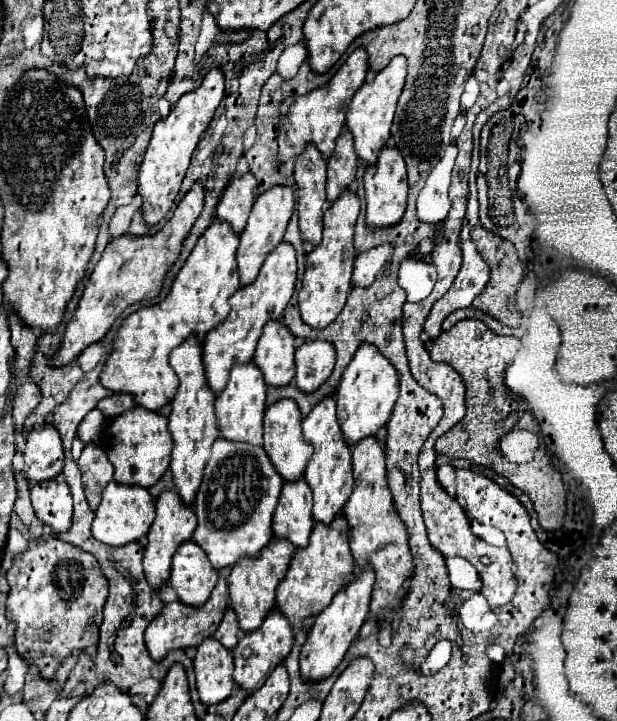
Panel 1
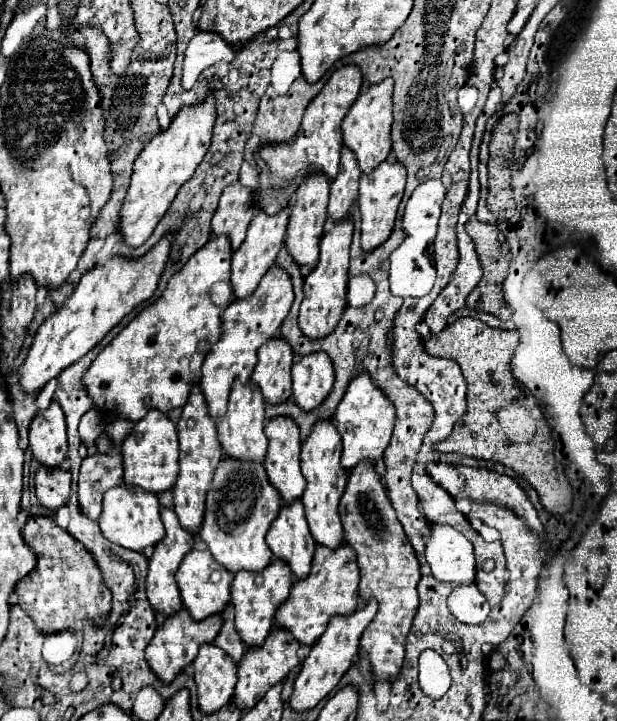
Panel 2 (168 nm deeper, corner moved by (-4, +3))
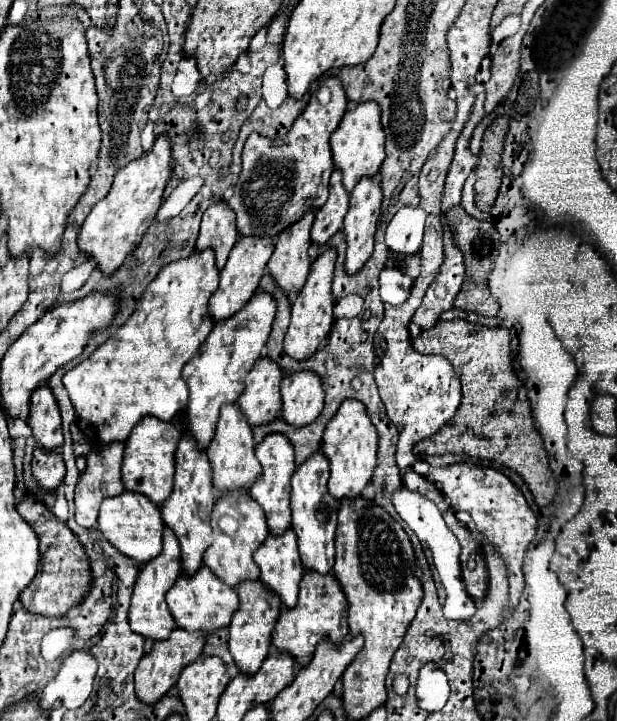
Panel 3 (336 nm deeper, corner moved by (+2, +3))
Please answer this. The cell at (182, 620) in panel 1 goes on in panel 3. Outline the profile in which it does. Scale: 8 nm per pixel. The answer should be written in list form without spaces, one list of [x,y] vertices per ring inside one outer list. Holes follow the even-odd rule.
[[[173,629],[169,639],[157,641],[153,645],[153,649],[137,665],[137,671],[135,671],[135,695],[137,695],[137,699],[141,703],[155,705],[177,683],[181,671],[201,655],[203,645],[205,645],[205,633],[199,633],[199,631],[187,633],[183,629]]]

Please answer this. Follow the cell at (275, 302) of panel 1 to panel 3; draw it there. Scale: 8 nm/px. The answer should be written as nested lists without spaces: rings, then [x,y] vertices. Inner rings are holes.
[[[257,291],[253,299],[233,317],[219,321],[209,333],[207,341],[201,345],[201,351],[183,367],[183,379],[189,387],[189,405],[187,405],[187,433],[197,441],[201,451],[207,449],[215,435],[215,423],[219,409],[225,403],[235,403],[245,389],[245,375],[251,371],[253,363],[259,359],[261,349],[267,343],[271,323],[275,315],[275,303],[269,295]]]

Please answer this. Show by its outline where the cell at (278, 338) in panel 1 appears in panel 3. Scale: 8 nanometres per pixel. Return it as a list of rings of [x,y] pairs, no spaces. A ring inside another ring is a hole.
[[[259,359],[245,377],[247,387],[237,405],[251,427],[267,425],[279,417],[281,379],[283,371],[277,369],[277,363],[269,363],[269,359]]]

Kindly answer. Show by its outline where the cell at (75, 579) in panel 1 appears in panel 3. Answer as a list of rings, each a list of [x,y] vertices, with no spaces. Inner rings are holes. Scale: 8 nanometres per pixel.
[[[25,493],[25,497],[17,503],[17,511],[21,517],[25,517],[33,531],[39,537],[39,571],[35,579],[23,589],[19,601],[23,607],[31,613],[49,615],[49,617],[61,617],[65,615],[73,605],[81,603],[91,587],[91,569],[89,559],[85,555],[85,549],[81,547],[79,539],[73,535],[73,531],[67,527],[67,523],[59,521],[47,505],[37,501],[33,495]]]

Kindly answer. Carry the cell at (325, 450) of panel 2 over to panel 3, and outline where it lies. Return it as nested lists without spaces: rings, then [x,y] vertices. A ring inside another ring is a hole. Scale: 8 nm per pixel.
[[[323,453],[313,455],[309,463],[297,467],[291,479],[291,509],[293,509],[293,531],[297,535],[299,555],[305,569],[315,571],[319,575],[327,575],[335,563],[335,527],[337,527],[337,511],[339,501],[333,499],[327,491],[329,479],[329,461],[325,461]]]

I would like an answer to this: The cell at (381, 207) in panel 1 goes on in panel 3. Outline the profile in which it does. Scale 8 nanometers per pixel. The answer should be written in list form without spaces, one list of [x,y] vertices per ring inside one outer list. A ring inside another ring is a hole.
[[[365,177],[351,193],[349,211],[345,215],[343,233],[347,241],[345,271],[349,275],[361,271],[373,251],[373,235],[381,211],[381,185],[377,177]]]

